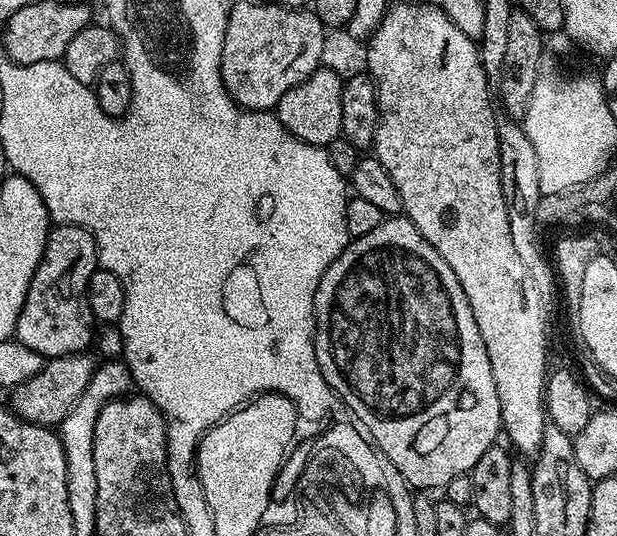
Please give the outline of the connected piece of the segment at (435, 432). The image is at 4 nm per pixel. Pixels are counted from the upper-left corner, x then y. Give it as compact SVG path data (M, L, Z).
M405 216L383 217L381 224L373 232L368 232L368 236L353 239L324 272L320 288L316 288L314 301L314 347L320 372L324 372L324 380L328 380L330 387L338 394L339 403L349 408L360 423L361 429L369 435L374 445L384 452L384 456L388 456L398 475L411 487L430 492L433 491L433 486L444 488L456 476L469 474L474 469L476 460L480 460L480 456L484 456L484 452L488 452L488 448L495 445L503 433L500 396L496 396L492 364L488 360L480 328L476 328L476 316L472 316L468 296L464 296L464 288L460 288L456 272L448 268L440 252L436 252L436 248L432 248L432 244L424 240L422 233Z

